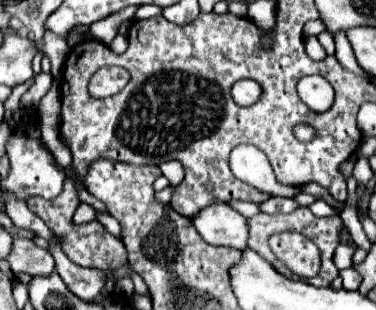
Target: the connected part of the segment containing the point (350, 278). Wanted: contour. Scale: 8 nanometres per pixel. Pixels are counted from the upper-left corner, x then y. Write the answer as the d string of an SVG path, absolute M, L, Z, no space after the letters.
M353 267L340 270L340 276L344 280L344 288L346 290L358 290L358 286L360 286L360 274Z

